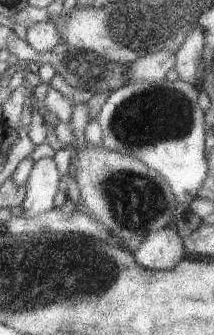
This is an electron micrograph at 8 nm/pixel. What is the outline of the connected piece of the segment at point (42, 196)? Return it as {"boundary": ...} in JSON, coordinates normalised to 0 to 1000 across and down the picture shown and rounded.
{"boundary":[[[206,469],[164,484],[121,546],[121,591],[93,612],[117,651],[196,645],[252,624],[257,585],[280,552],[285,519],[248,469]]]}

